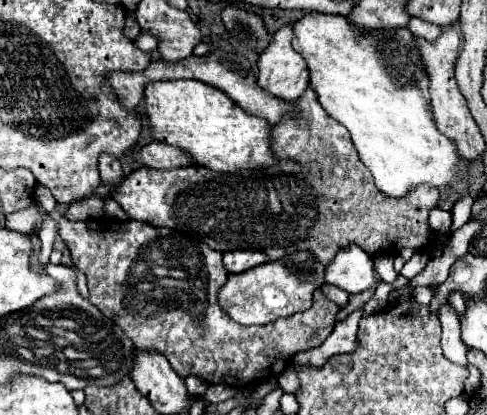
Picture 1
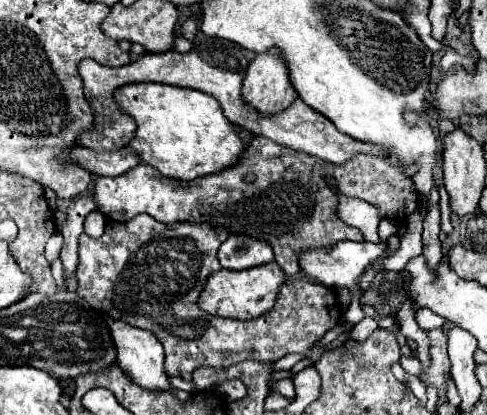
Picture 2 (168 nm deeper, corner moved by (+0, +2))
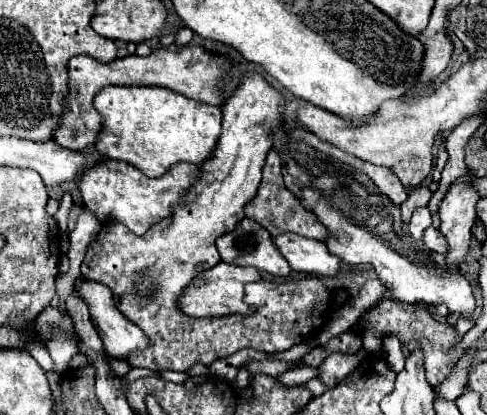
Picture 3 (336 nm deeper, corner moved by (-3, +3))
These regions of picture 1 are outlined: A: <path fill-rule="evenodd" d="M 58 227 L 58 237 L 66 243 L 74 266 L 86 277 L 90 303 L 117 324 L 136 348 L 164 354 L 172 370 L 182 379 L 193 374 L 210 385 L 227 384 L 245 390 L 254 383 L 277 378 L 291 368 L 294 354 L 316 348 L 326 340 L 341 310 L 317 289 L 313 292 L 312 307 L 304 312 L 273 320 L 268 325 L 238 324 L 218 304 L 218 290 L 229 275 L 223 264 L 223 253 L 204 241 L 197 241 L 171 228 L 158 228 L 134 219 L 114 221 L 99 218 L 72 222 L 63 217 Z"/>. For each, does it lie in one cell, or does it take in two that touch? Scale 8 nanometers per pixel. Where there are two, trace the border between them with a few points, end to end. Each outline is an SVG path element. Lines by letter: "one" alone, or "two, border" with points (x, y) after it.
A: one

